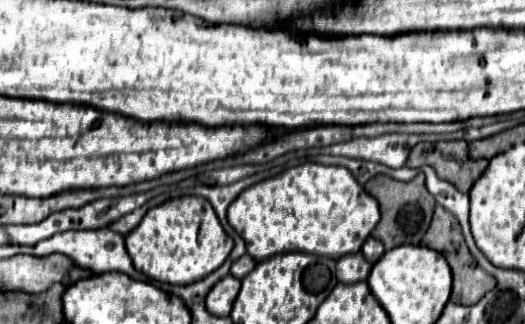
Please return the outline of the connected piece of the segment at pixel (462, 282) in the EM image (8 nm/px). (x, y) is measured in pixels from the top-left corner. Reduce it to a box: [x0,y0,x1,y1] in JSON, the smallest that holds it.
[422,205,496,305]

